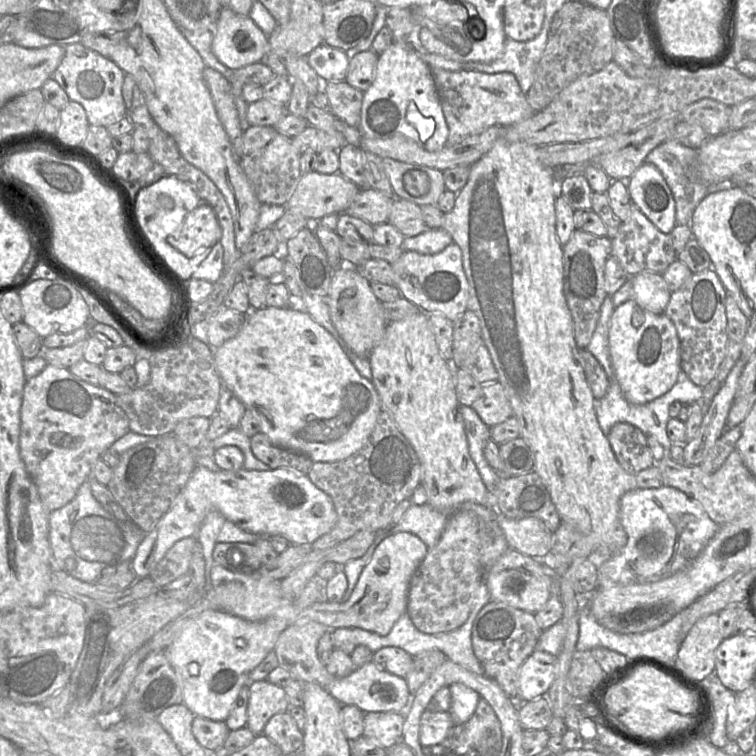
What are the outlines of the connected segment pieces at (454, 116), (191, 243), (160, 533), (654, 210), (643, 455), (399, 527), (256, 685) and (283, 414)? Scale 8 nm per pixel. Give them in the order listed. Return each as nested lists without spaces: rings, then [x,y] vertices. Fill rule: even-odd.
[[[430,68],[443,114],[449,128],[447,145],[461,142],[468,136],[482,133],[492,126],[509,126],[532,117],[535,112],[528,104],[516,77],[511,73],[487,74],[478,71],[448,71],[440,68]]]
[[[200,203],[166,241],[186,257],[194,257],[204,255],[220,238],[221,229],[213,209],[207,203]]]
[[[196,466],[187,484],[167,513],[145,533],[131,568],[138,577],[149,577],[168,550],[179,540],[195,537],[206,515],[216,510],[229,521],[253,534],[281,536],[295,545],[311,545],[329,533],[336,524],[337,513],[332,499],[301,472],[277,468],[269,471],[212,472]]]
[[[644,163],[627,178],[631,202],[665,234],[677,225],[673,194],[660,170]]]
[[[625,422],[615,424],[606,434],[614,455],[629,474],[636,474],[656,464],[648,444],[648,436]]]
[[[429,504],[411,505],[400,521],[392,528],[382,531],[383,535],[407,532],[418,536],[429,548],[433,548],[447,523],[448,515]]]
[[[266,680],[250,682],[247,686],[247,727],[256,735],[263,734],[268,720],[278,713],[286,712],[289,706],[283,688]]]
[[[265,307],[250,311],[238,334],[214,350],[214,364],[222,385],[251,410],[274,445],[300,452],[312,463],[337,462],[366,445],[382,409],[372,381],[358,373],[348,352],[306,312]]]

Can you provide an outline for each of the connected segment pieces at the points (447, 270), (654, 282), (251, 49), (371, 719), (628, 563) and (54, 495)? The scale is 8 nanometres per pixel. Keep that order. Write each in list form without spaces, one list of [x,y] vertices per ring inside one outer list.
[[[452,243],[433,255],[403,251],[391,267],[394,285],[402,297],[417,305],[425,313],[434,312],[455,321],[468,310],[469,285],[463,269],[462,251],[457,244]]]
[[[640,272],[632,278],[633,299],[643,310],[654,314],[664,314],[672,292],[662,274]]]
[[[222,8],[214,29],[212,51],[227,68],[236,70],[262,61],[270,51],[268,37],[248,15]]]
[[[369,712],[364,716],[363,736],[386,750],[402,738],[404,716],[397,712]]]
[[[669,486],[637,488],[626,492],[620,499],[620,522],[627,534],[627,543],[617,554],[598,567],[599,587],[645,583],[672,576],[686,569],[719,529],[719,525],[709,517],[698,501],[685,492]]]
[[[51,364],[46,365],[38,375],[27,379],[20,409],[19,452],[47,510],[54,511],[72,501],[103,452],[130,432],[128,418],[117,406],[115,398],[116,395],[108,390],[80,380],[69,370]]]

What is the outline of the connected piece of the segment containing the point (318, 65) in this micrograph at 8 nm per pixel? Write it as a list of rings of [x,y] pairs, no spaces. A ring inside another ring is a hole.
[[[322,44],[309,53],[306,60],[322,79],[345,81],[350,62],[346,51]]]

